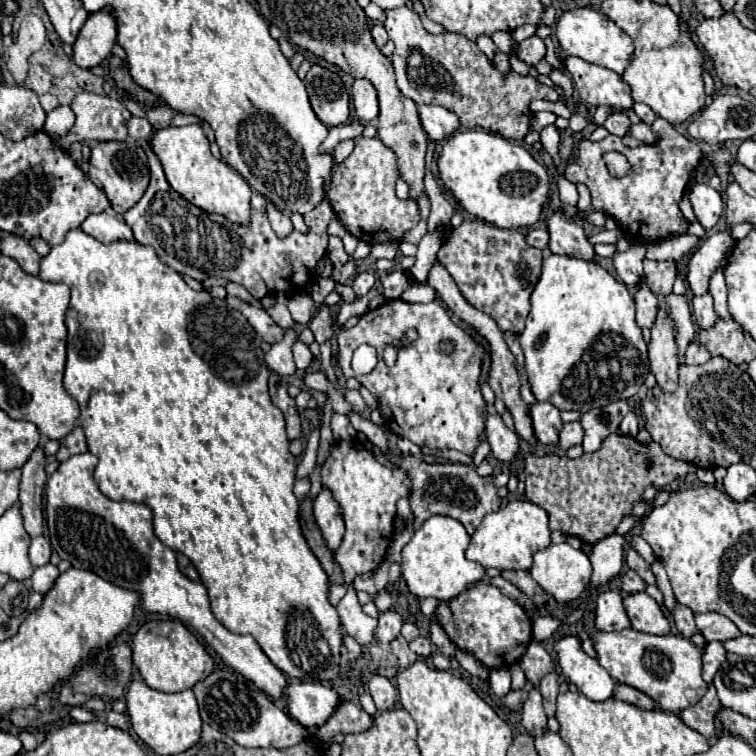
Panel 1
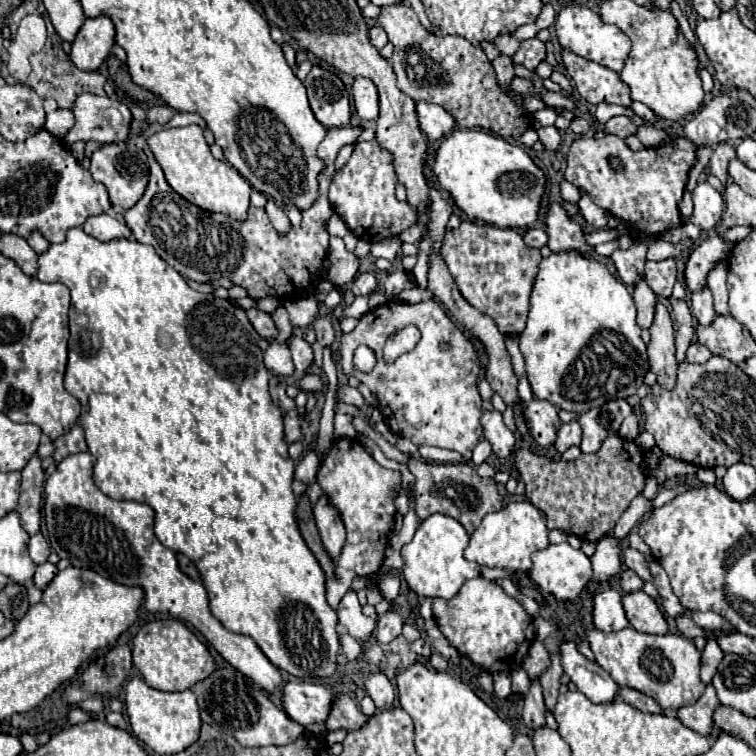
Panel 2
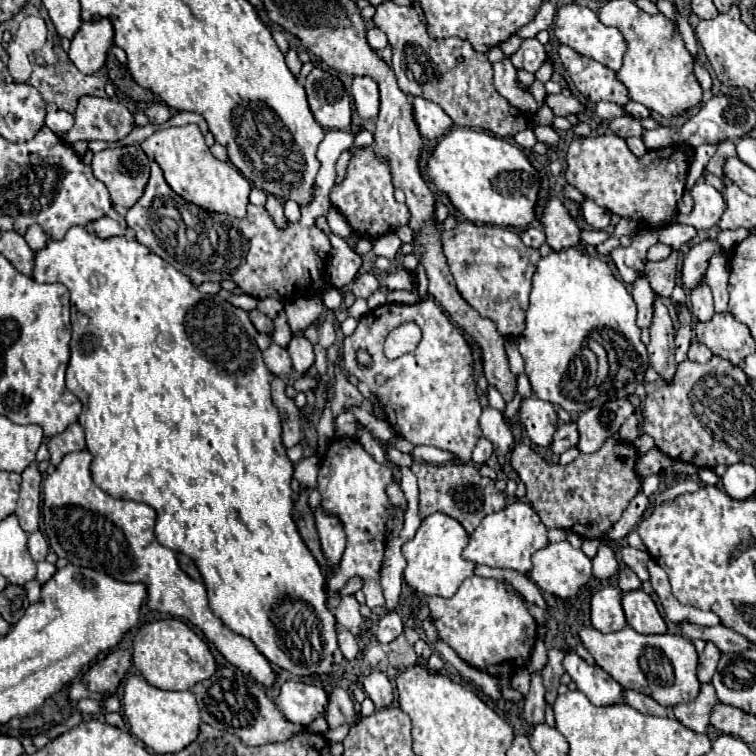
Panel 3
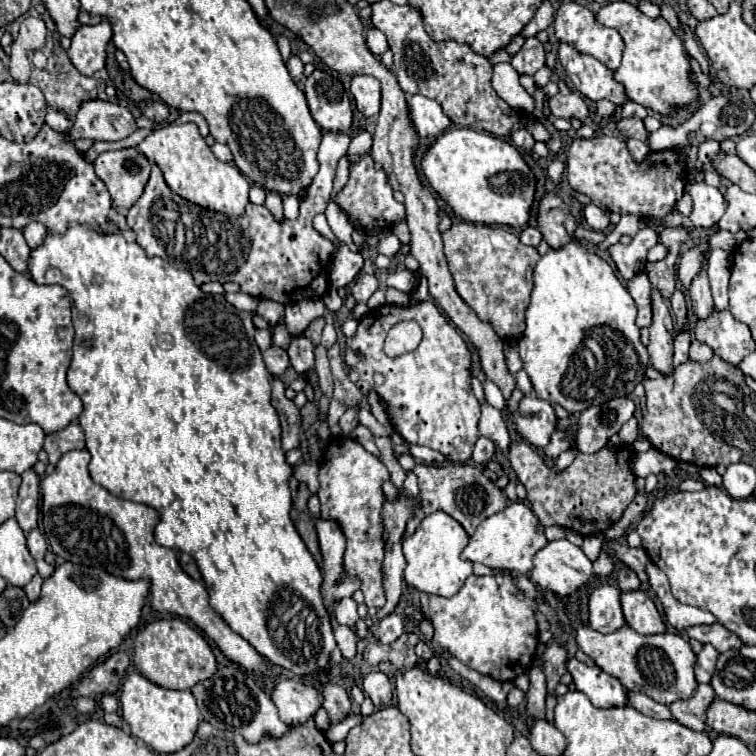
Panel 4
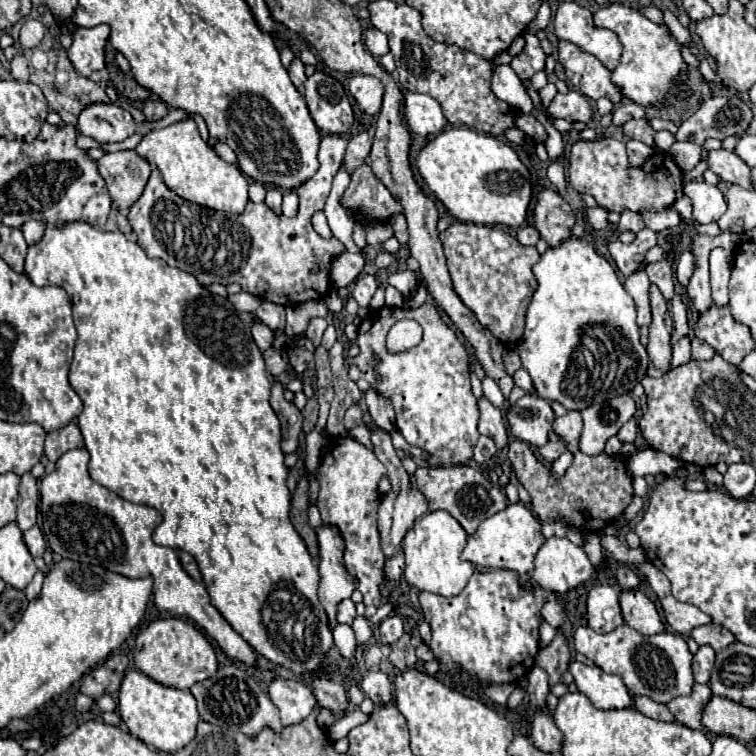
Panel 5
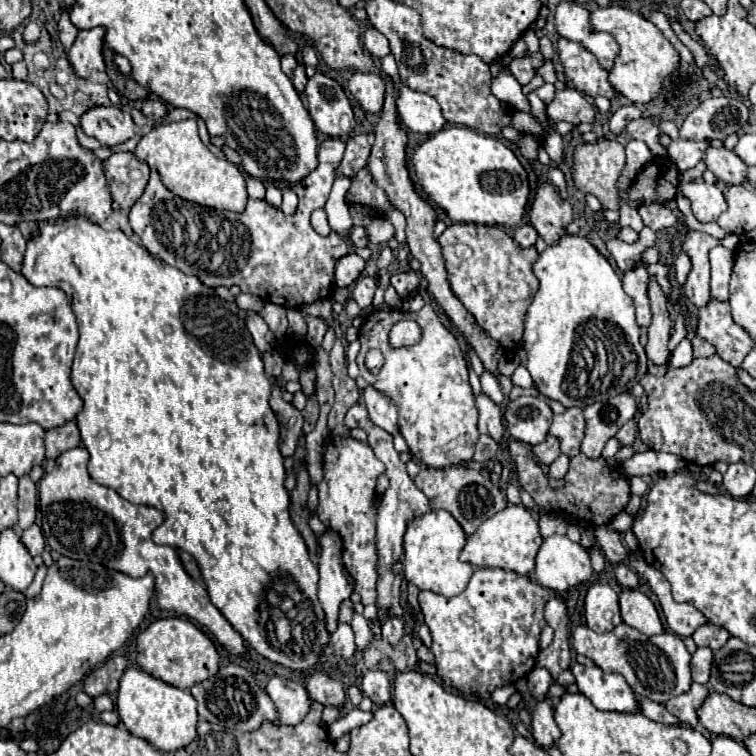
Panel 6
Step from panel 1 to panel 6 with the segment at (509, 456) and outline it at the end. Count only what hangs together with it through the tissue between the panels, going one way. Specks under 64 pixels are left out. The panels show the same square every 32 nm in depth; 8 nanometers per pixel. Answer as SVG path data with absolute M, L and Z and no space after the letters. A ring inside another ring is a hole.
M480 392L476 396L476 408L478 408L478 430L482 434L488 434L492 436L498 444L502 442L504 438L504 426L502 426L502 410L500 406L490 398L486 396L484 392Z

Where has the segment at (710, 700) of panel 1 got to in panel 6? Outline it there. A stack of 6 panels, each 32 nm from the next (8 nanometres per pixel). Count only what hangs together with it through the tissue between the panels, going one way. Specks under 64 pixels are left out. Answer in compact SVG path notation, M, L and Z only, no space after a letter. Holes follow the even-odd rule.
M694 682L688 692L680 694L680 696L674 696L664 706L668 708L668 712L672 712L676 718L680 718L680 722L684 722L684 724L688 724L688 726L694 728L698 724L696 708L702 704L702 700L706 696L708 696L708 688Z

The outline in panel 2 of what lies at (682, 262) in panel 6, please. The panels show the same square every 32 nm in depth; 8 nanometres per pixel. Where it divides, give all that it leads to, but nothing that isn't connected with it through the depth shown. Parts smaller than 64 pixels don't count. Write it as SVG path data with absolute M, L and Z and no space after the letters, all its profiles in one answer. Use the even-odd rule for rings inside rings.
M716 234L710 236L692 248L688 260L686 260L686 268L684 268L684 282L686 288L690 292L702 290L706 286L706 274L708 270L716 264L718 260L727 259L732 246L728 242L724 242L722 236ZM716 246L716 248L712 248ZM716 250L716 252L714 252Z

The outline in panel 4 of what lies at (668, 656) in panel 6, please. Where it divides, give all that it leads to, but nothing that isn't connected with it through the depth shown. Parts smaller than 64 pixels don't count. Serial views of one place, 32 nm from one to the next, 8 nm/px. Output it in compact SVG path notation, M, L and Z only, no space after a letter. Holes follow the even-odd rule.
M582 626L576 632L576 644L606 674L616 676L624 684L624 688L630 692L646 694L652 700L666 706L678 698L690 698L694 694L696 678L694 678L692 666L694 666L696 654L692 652L688 640L682 638L680 634L664 632L664 634L644 636L630 626L622 626L610 634L600 634L590 626Z

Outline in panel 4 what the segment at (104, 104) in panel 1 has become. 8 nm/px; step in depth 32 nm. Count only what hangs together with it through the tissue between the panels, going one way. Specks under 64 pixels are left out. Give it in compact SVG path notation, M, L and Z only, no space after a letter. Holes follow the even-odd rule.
M88 100L80 106L74 120L72 138L90 138L94 142L116 142L136 130L136 120L128 108L104 100Z

